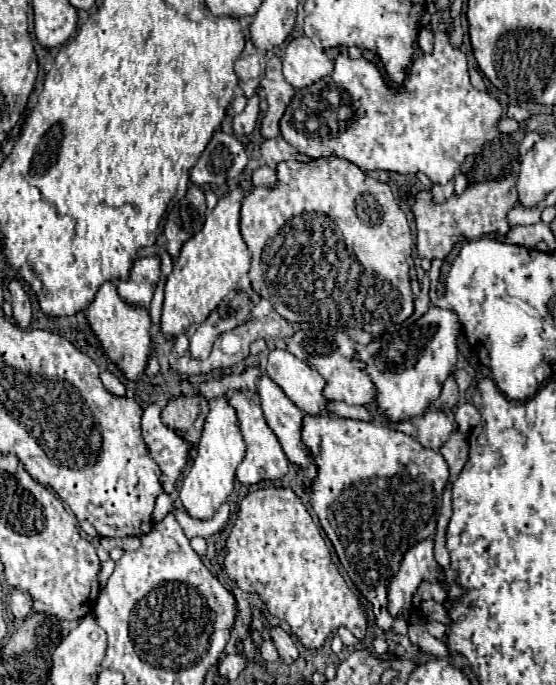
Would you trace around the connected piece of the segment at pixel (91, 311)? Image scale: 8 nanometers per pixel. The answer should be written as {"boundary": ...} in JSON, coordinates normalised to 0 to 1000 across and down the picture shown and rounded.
{"boundary":[[[187,412],[173,426],[169,441],[158,447],[158,470],[180,496],[187,517],[216,534],[227,552],[241,555],[266,531],[270,520],[270,455],[255,447],[227,441],[209,420],[209,412]]]}

